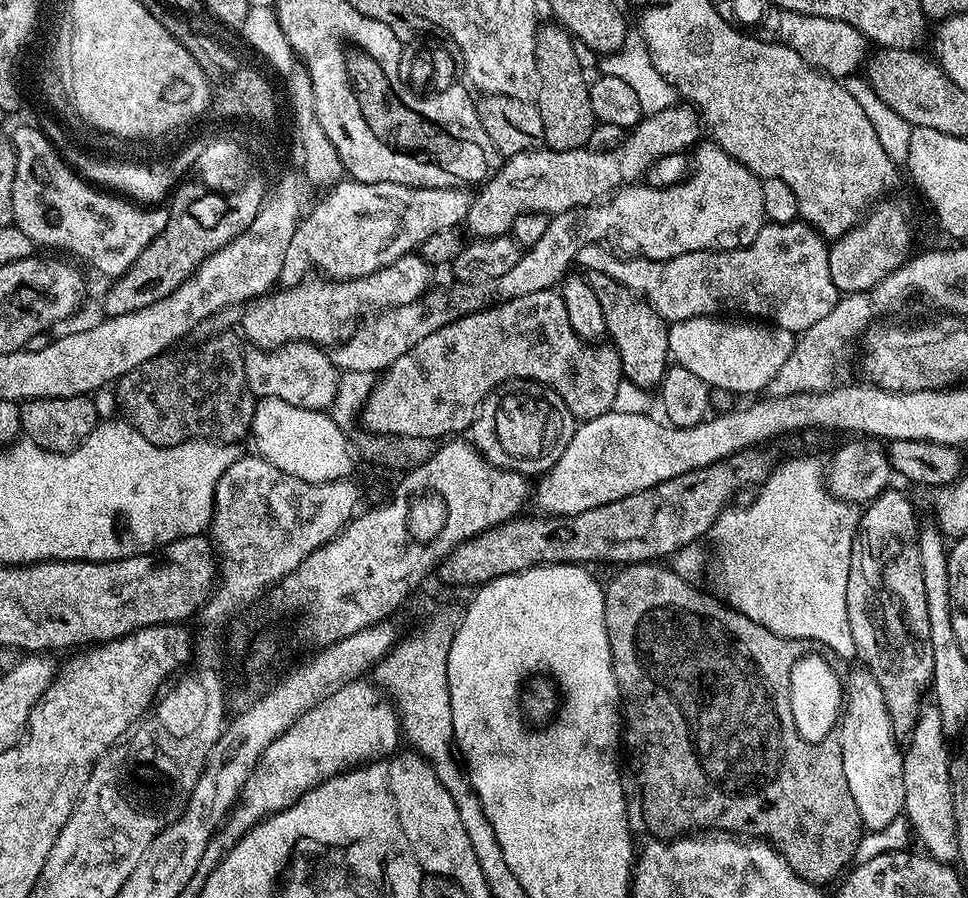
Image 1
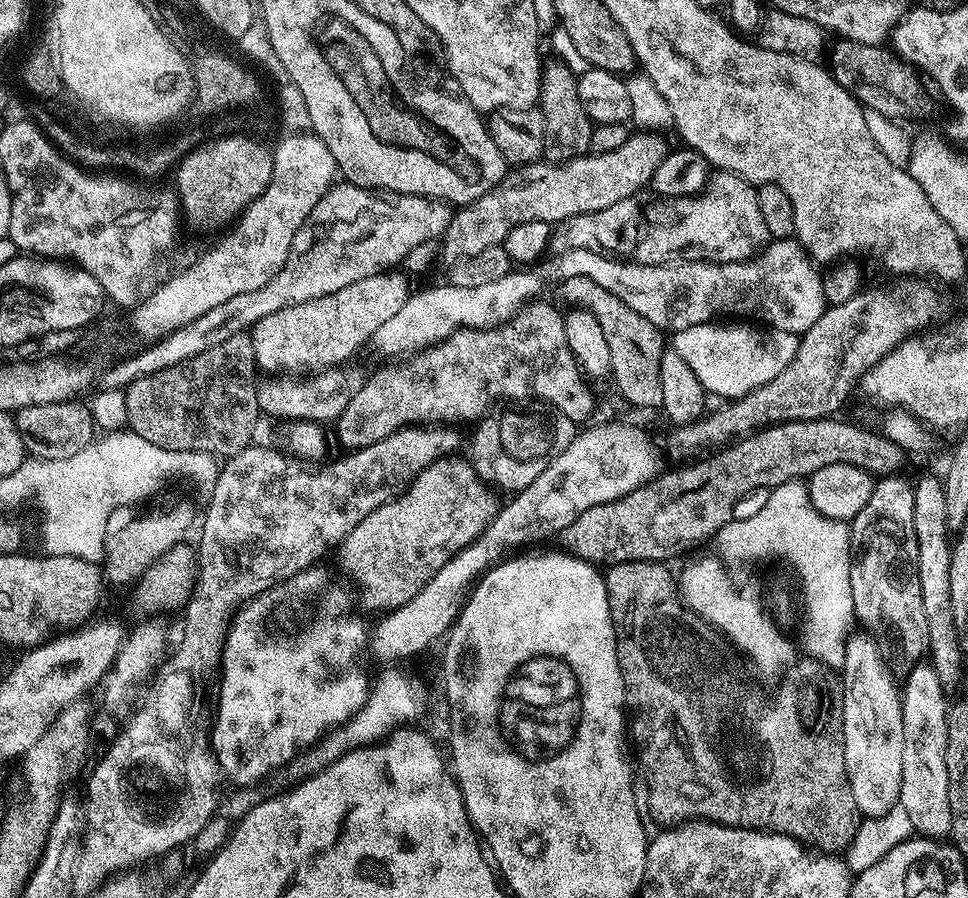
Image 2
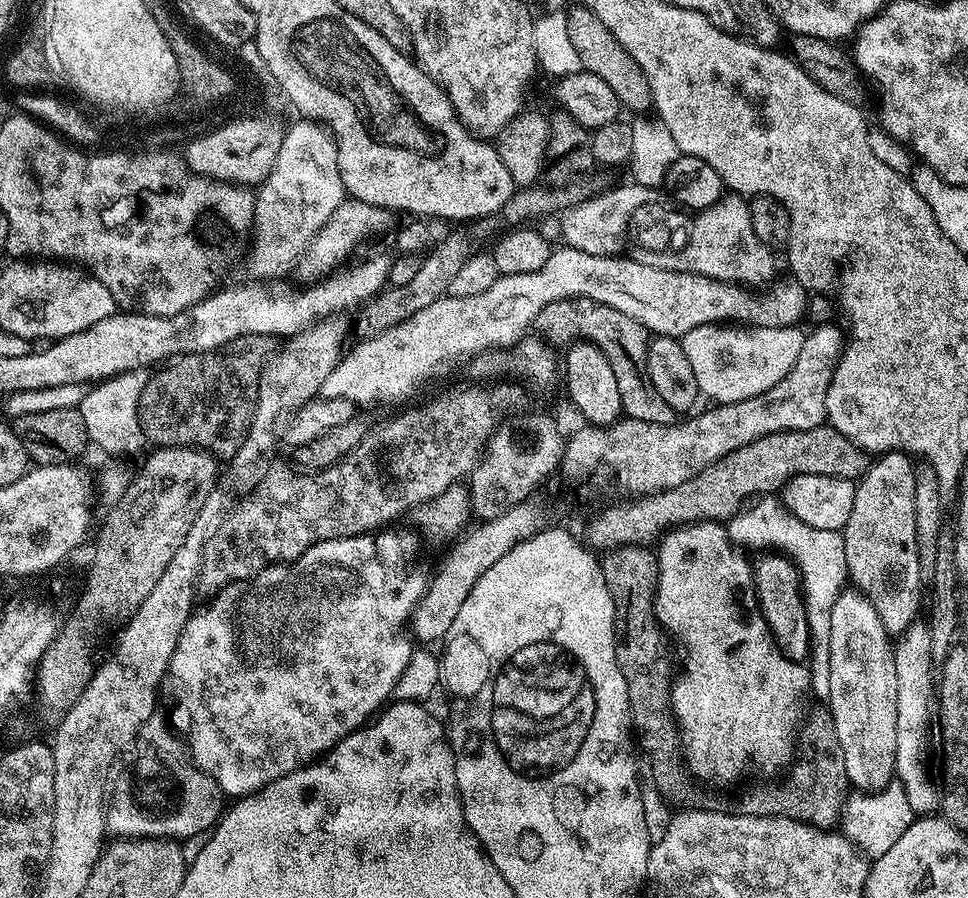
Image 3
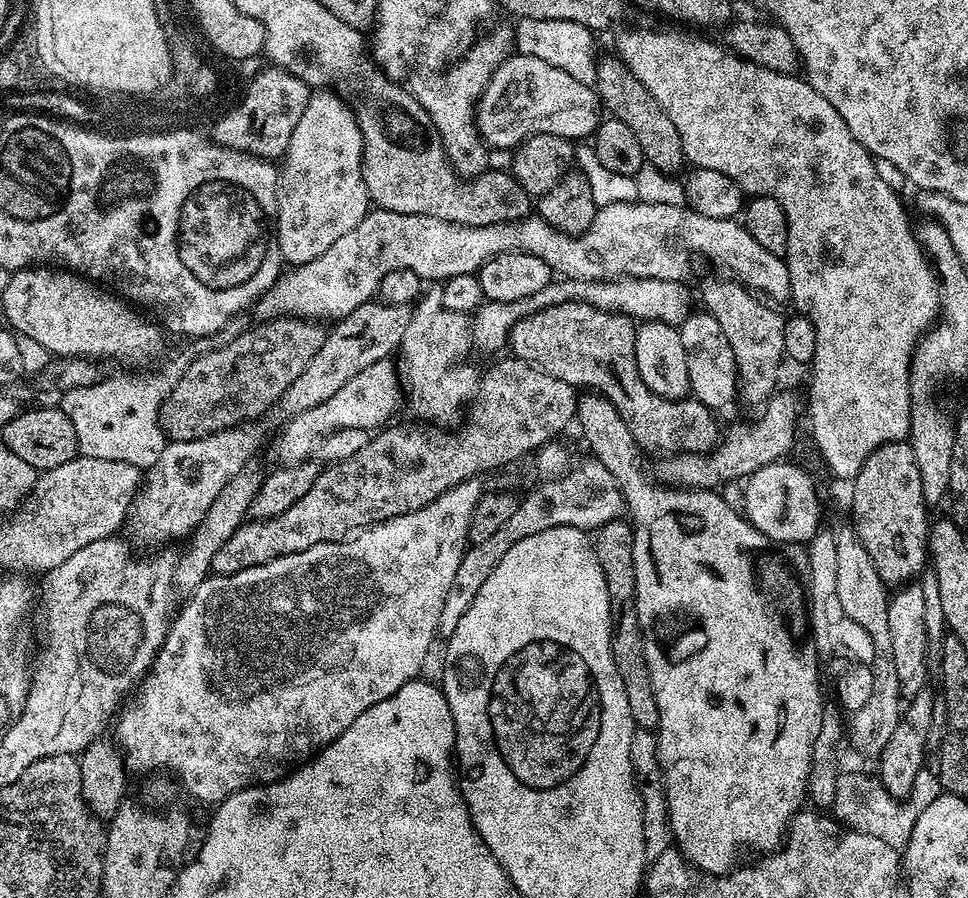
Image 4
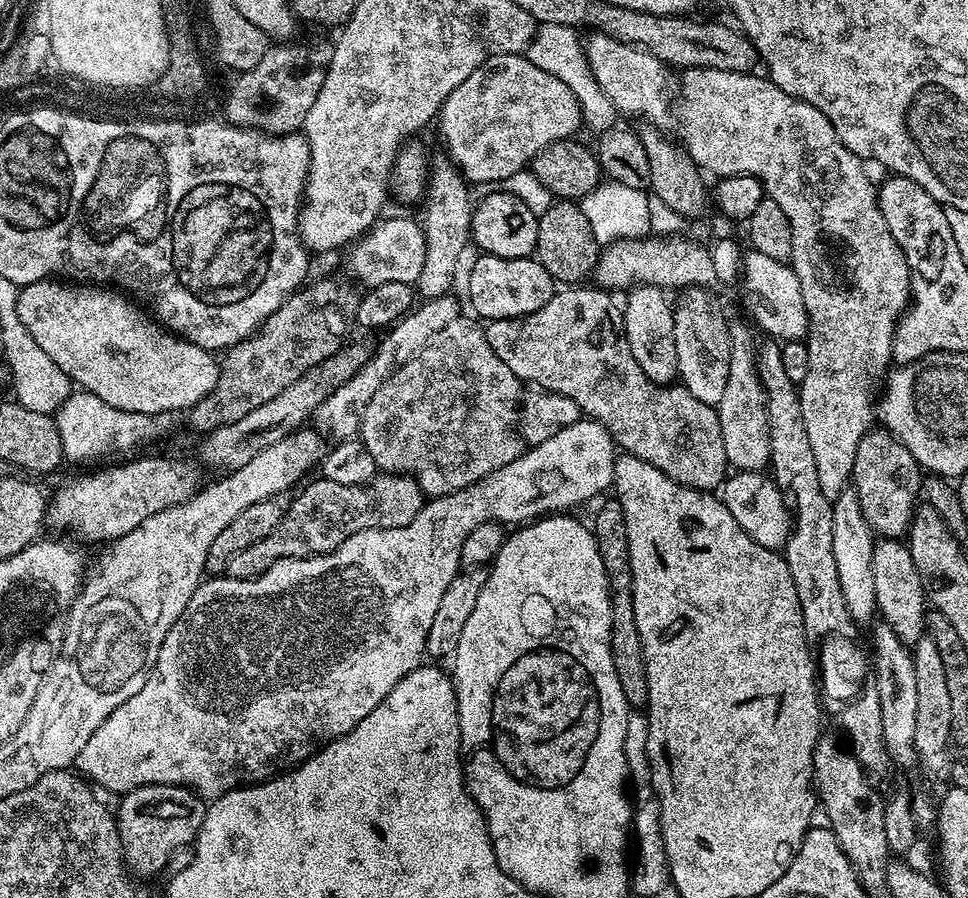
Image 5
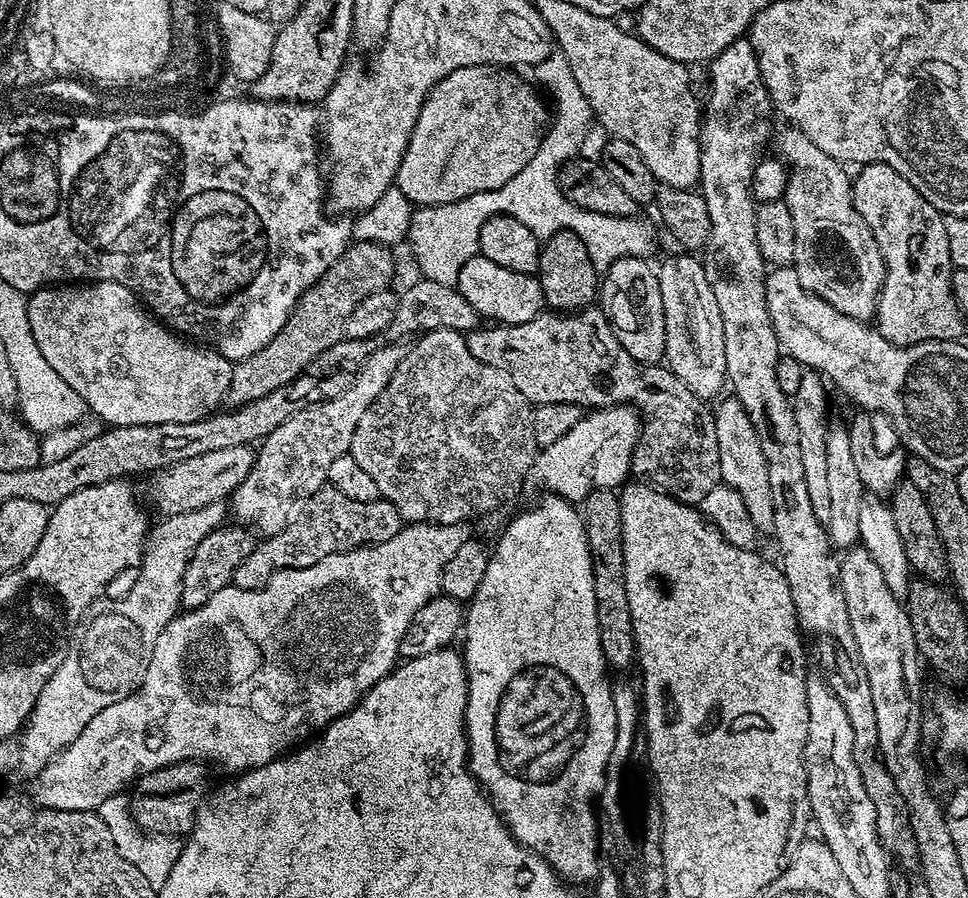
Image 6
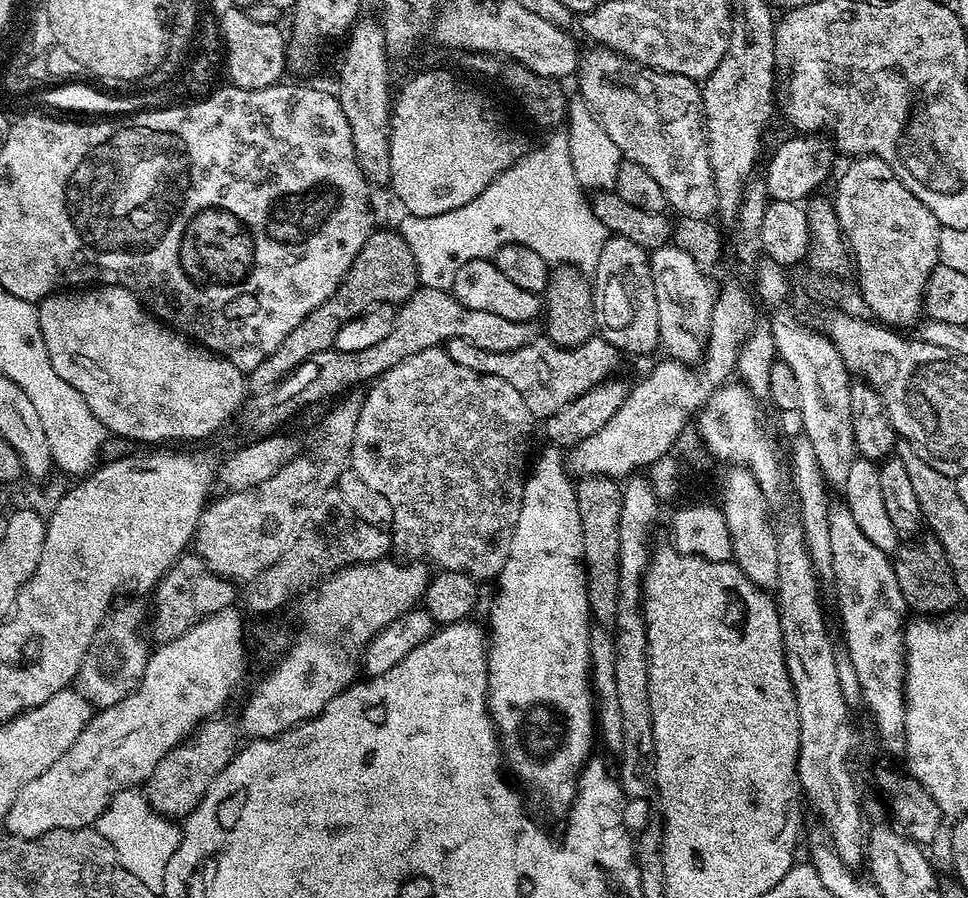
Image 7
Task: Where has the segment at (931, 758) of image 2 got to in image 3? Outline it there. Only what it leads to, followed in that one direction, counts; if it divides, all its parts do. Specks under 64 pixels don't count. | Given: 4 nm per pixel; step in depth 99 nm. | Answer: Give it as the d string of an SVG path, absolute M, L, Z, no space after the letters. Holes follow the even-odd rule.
M917 618L905 632L899 633L892 649L894 674L898 678L898 722L896 723L895 779L906 790L913 813L932 814L940 808L941 793L932 785L928 773L928 735L934 732L934 673L930 658L930 630Z

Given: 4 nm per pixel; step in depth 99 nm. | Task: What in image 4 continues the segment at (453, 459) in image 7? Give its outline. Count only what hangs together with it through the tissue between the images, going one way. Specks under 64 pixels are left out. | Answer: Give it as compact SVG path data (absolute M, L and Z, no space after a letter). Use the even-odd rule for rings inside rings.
M439 310L428 316L425 324L420 324L420 316L413 314L410 318L410 326L406 329L406 336L398 349L398 374L403 385L410 390L410 408L420 418L433 420L436 426L452 426L456 419L461 419L460 411L465 411L466 405L473 399L477 391L481 373L476 372L472 364L460 364L467 348L473 347L472 330L470 320L463 312L449 312Z

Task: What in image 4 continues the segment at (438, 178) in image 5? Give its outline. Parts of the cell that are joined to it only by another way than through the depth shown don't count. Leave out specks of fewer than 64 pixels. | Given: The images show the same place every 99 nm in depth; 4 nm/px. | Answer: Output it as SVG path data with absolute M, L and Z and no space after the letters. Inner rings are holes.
M504 28L498 29L496 36L483 36L481 35L451 67L441 71L444 72L441 76L436 76L429 82L428 97L423 97L422 100L434 126L440 131L440 137L444 140L444 151L447 152L453 169L460 174L472 174L481 167L480 159L483 158L484 152L486 153L486 148L474 125L476 104L486 90L496 67L514 52L513 45L509 43L509 29L508 32Z

